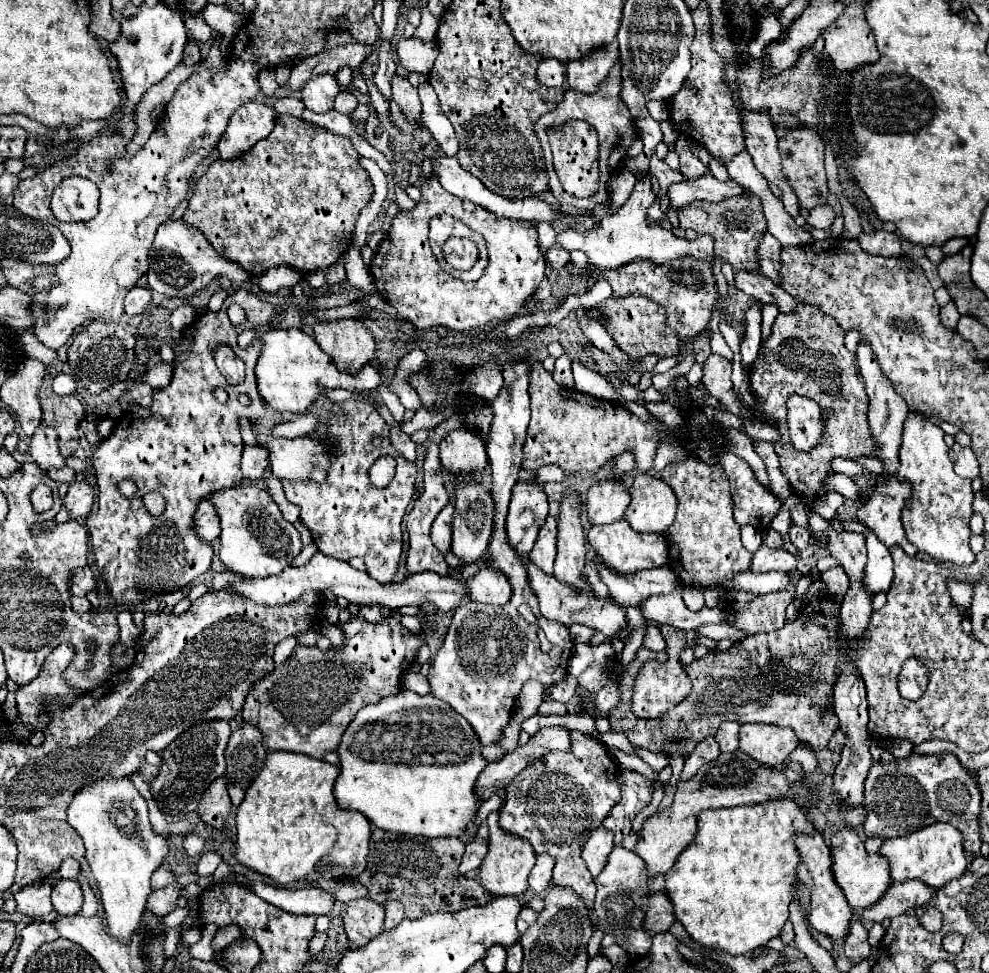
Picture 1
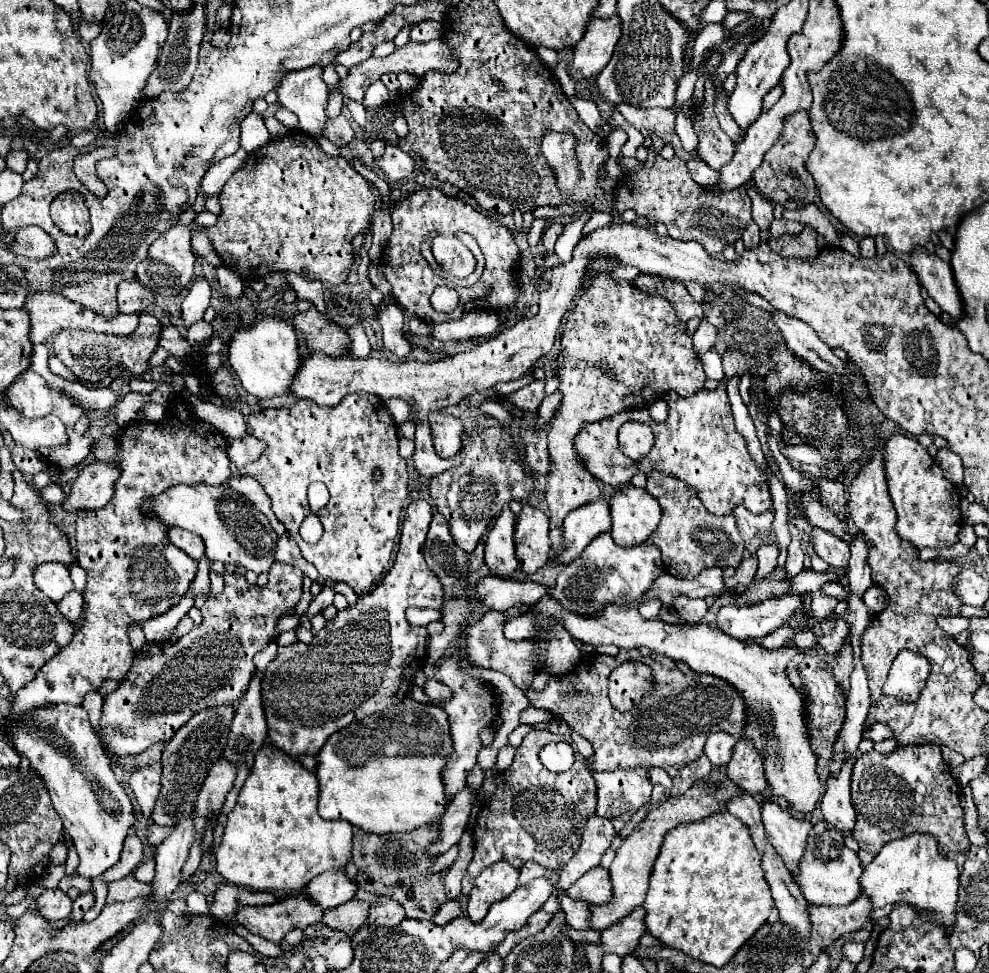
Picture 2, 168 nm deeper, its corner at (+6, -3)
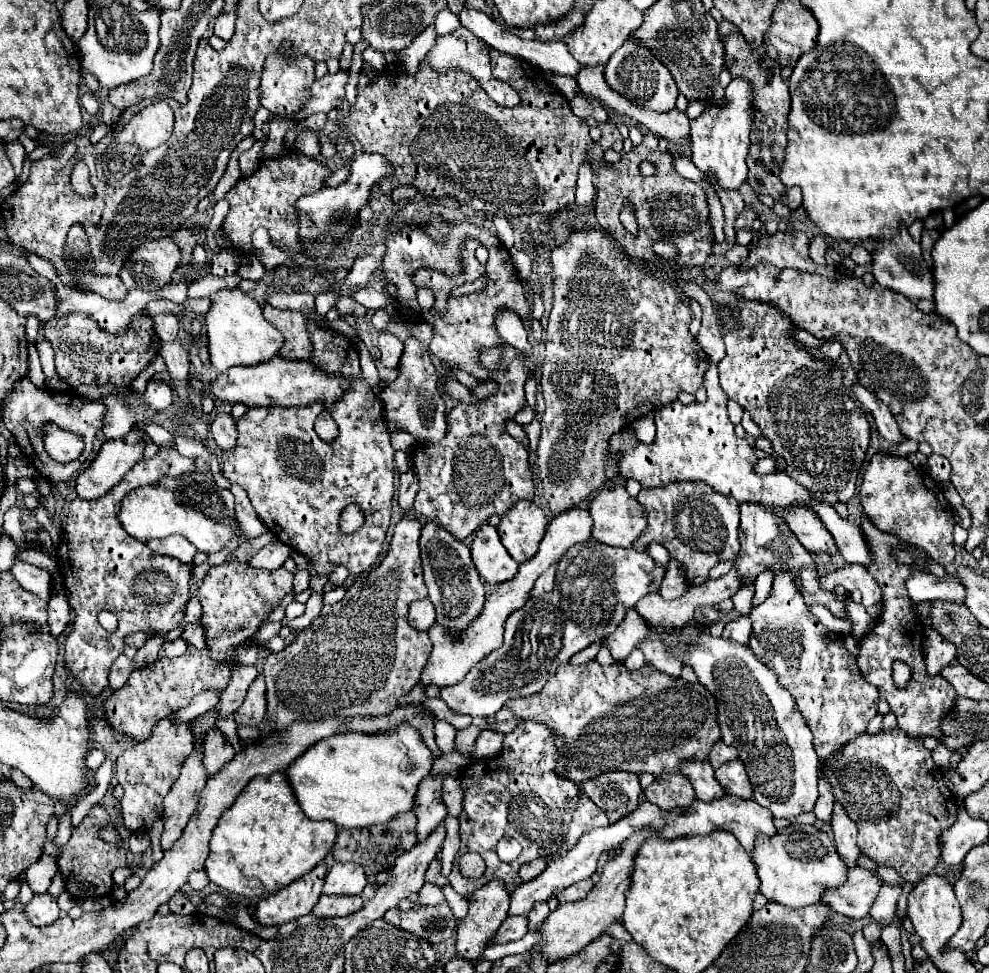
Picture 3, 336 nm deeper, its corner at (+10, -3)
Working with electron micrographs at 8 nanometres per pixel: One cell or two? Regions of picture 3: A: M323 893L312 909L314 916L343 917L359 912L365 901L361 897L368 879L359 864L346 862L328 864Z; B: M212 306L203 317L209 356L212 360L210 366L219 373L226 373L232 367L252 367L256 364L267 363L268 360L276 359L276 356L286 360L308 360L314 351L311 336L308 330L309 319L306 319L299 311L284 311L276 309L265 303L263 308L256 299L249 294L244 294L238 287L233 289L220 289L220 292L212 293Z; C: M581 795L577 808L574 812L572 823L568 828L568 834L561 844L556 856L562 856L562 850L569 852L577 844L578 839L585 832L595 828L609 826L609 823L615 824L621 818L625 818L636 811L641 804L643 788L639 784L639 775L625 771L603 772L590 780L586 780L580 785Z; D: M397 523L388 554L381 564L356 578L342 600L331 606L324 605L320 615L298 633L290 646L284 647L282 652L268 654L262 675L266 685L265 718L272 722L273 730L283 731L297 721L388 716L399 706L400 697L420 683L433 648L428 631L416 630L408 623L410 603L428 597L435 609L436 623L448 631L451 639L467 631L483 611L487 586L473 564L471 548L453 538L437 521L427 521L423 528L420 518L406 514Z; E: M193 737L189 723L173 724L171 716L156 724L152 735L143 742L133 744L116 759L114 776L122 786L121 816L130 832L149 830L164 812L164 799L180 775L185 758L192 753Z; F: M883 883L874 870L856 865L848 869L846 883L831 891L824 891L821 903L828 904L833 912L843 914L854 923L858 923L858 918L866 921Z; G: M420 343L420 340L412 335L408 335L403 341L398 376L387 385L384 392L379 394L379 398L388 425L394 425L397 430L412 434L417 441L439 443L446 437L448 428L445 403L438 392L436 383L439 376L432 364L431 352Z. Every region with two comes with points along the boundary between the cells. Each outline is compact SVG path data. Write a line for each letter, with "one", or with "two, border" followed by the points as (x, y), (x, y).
A: two, border (322, 893), (339, 896), (360, 895)
B: two, border (263, 308), (262, 314), (283, 335), (283, 344), (279, 348), (279, 354)
C: two, border (582, 793), (587, 795), (605, 813), (609, 822)
D: two, border (422, 527), (418, 546), (421, 557), (422, 579), (428, 596)
E: one
F: one
G: one

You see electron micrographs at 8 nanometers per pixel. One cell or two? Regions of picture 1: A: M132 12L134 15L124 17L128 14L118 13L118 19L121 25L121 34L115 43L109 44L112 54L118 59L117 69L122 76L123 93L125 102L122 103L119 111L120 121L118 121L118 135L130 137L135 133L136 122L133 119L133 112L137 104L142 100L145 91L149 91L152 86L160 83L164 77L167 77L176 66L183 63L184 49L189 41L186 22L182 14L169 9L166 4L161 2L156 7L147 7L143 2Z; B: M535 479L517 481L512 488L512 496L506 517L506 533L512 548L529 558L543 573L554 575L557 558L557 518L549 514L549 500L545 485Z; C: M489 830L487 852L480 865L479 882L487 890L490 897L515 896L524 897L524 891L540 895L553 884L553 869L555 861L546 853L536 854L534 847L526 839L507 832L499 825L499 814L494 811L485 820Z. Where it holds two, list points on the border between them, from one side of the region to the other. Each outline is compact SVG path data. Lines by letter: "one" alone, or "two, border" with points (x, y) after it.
A: one
B: two, border (549, 514), (538, 530), (533, 546), (526, 556)
C: two, border (537, 854), (527, 878), (529, 890)

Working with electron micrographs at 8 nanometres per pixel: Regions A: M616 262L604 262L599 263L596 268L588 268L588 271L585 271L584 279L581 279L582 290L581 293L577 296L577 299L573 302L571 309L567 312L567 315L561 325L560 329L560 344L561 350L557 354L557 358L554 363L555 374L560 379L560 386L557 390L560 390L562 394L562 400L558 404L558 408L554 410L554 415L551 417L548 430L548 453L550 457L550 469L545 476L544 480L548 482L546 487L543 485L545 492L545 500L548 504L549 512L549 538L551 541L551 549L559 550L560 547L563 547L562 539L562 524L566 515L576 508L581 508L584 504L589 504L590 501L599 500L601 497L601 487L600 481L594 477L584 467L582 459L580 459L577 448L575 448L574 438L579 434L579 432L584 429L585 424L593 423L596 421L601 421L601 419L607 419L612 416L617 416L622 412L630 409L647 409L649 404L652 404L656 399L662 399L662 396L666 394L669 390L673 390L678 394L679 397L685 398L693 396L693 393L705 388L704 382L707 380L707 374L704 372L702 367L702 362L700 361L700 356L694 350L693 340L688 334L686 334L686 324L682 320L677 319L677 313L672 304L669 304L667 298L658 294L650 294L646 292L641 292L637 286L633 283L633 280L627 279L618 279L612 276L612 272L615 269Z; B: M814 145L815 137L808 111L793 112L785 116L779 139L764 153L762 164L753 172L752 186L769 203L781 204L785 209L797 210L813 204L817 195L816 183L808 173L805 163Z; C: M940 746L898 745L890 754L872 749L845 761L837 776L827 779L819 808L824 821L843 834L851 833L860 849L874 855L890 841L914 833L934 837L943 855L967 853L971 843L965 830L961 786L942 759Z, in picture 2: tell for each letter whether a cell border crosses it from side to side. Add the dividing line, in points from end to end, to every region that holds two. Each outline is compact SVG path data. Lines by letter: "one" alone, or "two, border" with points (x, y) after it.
A: one
B: one
C: two, border (855, 759), (850, 775), (850, 801), (855, 813), (855, 823), (851, 833)

